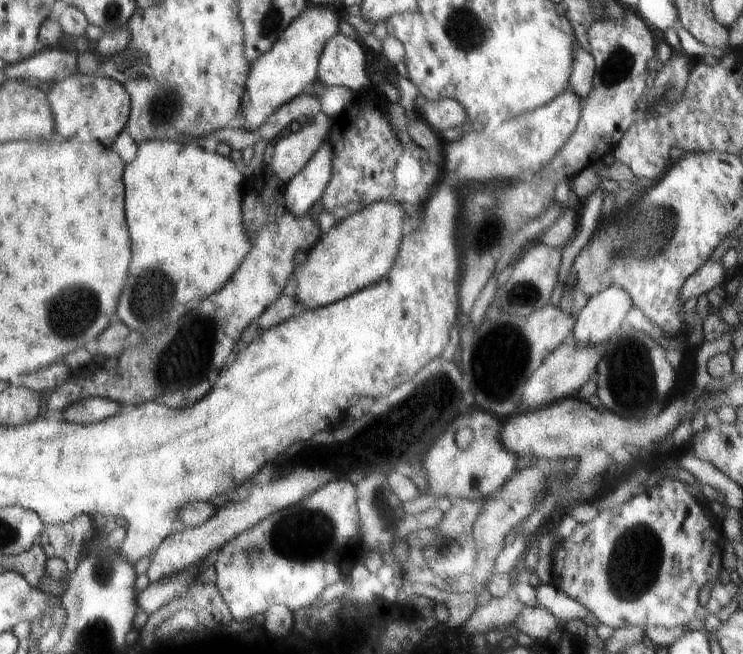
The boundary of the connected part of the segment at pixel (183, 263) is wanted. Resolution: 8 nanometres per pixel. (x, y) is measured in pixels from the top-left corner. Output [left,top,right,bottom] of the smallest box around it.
[117,140,252,330]

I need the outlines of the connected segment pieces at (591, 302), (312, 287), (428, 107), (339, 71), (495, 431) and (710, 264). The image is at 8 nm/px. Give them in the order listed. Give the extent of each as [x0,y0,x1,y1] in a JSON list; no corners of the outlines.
[[570,285,634,344],[294,201,404,310],[416,99,467,132],[317,33,374,92],[424,410,518,500],[680,260,726,303]]

